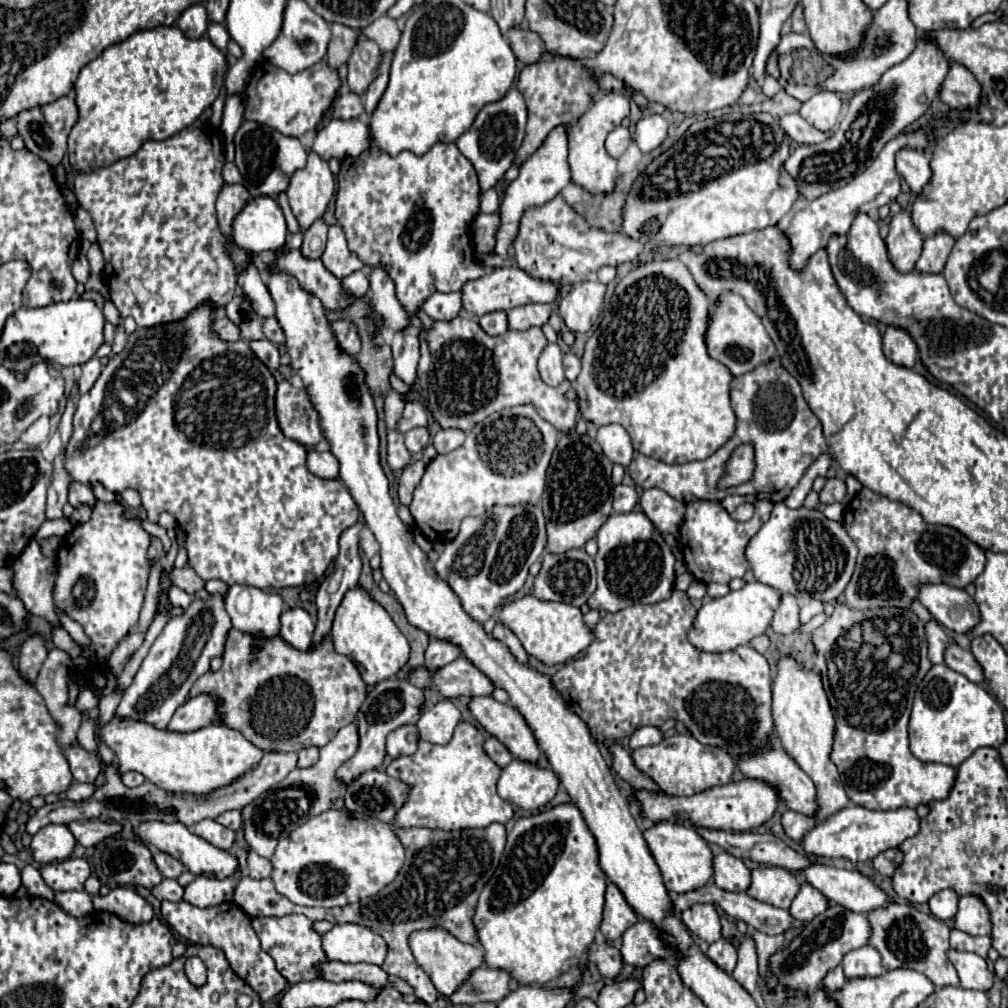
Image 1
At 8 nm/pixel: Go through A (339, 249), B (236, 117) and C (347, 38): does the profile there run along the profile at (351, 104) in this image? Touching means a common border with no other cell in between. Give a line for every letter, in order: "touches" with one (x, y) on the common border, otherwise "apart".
A: apart
B: apart
C: apart

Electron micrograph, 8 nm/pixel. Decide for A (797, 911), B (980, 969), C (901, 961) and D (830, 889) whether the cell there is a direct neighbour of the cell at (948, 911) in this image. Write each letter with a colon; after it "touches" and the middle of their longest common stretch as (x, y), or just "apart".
A: apart
B: apart
C: touches (938, 918)
D: apart

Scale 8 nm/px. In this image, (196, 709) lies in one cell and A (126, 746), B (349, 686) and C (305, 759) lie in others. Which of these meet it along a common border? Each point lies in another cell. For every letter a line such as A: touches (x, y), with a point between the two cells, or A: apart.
A: touches (191, 731)
B: touches (212, 698)
C: apart

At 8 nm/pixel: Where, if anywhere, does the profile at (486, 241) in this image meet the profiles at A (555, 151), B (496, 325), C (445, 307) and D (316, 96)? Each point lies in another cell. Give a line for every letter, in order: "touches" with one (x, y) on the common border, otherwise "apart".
A: touches (495, 237)
B: apart
C: apart
D: apart

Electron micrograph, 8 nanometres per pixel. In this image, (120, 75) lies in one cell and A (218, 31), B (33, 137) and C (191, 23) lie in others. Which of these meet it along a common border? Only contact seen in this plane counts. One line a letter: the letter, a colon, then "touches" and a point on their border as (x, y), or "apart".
A: touches (214, 45)
B: touches (75, 122)
C: touches (185, 35)

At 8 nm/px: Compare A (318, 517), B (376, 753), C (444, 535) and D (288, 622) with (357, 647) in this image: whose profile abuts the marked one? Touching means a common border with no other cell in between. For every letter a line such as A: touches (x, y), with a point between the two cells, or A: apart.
A: apart
B: touches (381, 681)
C: apart
D: apart

